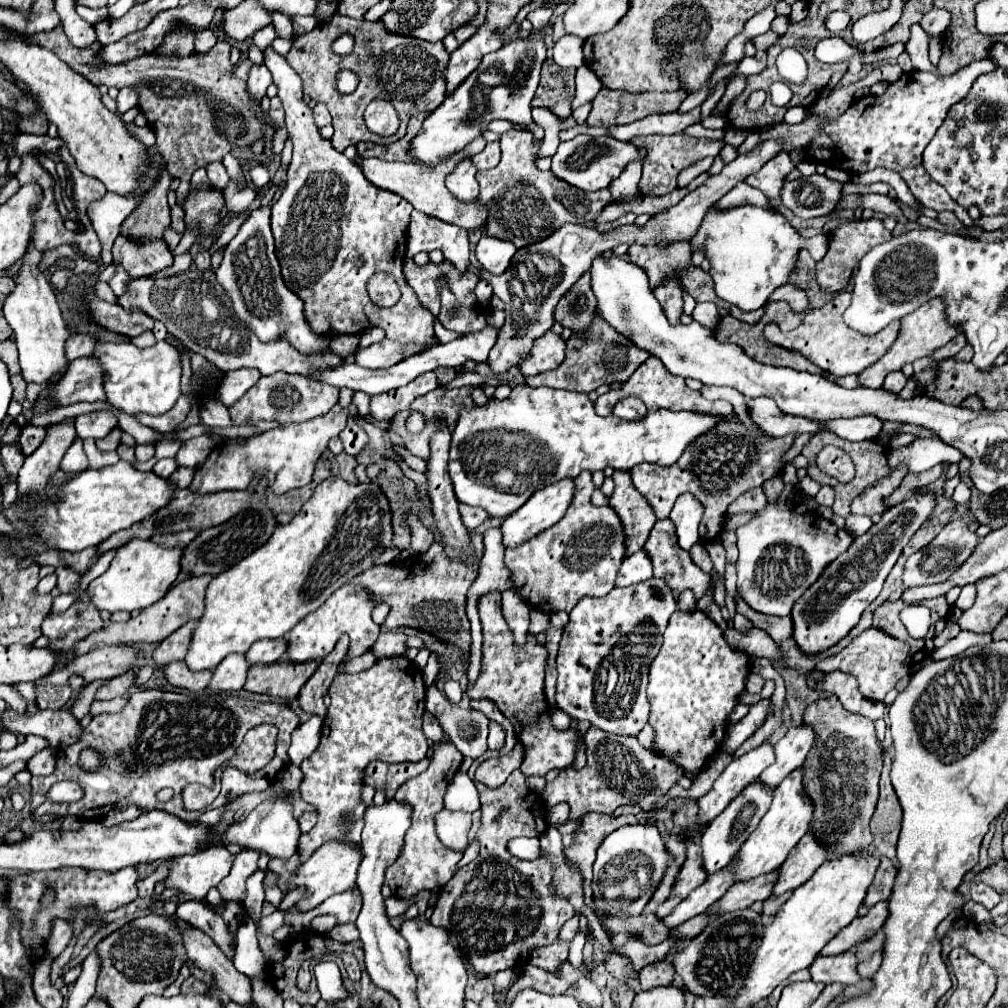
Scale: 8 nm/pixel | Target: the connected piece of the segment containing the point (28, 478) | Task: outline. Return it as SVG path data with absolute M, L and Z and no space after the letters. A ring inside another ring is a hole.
M67 418L61 424L55 424L47 428L47 436L41 446L25 459L19 470L19 494L37 492L43 494L45 484L53 472L57 472L57 466L65 454L65 450L73 444L77 438L75 434L75 420Z

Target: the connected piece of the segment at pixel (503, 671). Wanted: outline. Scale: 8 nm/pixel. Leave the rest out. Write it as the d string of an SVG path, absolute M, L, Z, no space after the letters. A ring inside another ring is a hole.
M491 592L479 600L479 618L483 630L483 660L479 678L475 680L475 684L467 686L467 696L471 700L493 700L499 710L511 720L515 734L525 748L525 758L519 766L525 776L545 776L553 768L561 770L563 764L573 764L581 734L577 730L561 732L551 722L549 706L543 694L547 664L545 646L537 644L533 634L527 636L527 642L523 646L515 646L513 642L509 642L509 626L501 614L499 592Z

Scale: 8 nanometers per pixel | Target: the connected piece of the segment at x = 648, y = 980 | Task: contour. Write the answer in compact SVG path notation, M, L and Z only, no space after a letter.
M673 952L669 954L669 962L657 962L653 966L645 966L639 972L641 990L651 990L651 988L657 988L657 986L671 984L673 976L675 976L675 970L671 966L671 956L673 956Z

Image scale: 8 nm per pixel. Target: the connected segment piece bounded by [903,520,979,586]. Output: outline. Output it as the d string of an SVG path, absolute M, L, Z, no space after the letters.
M951 520L933 540L927 544L923 550L911 554L905 564L903 572L903 582L905 586L927 586L927 584L937 584L947 580L963 562L973 554L975 546L979 544L979 536L969 530L965 520Z

